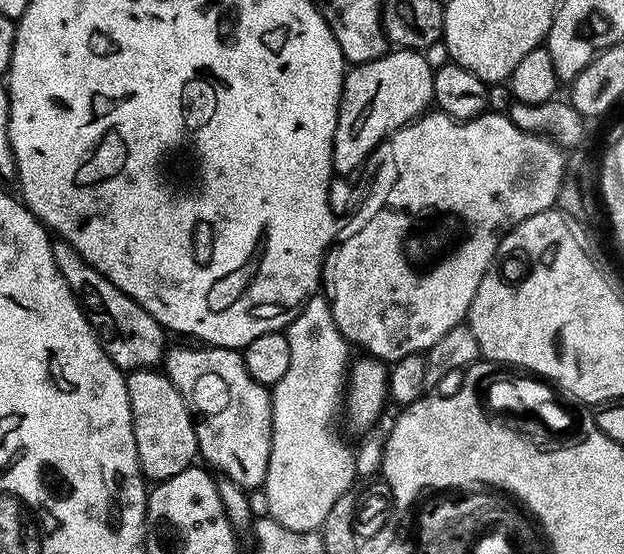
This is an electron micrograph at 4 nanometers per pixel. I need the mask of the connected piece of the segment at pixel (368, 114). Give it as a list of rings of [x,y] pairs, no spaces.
[[[393,48],[378,59],[367,61],[361,65],[352,65],[344,74],[344,86],[340,92],[338,119],[332,144],[332,167],[337,174],[352,173],[365,164],[364,160],[379,147],[387,142],[404,125],[411,125],[433,104],[434,98],[434,65],[427,61],[423,52],[415,49]]]

